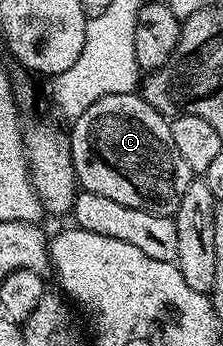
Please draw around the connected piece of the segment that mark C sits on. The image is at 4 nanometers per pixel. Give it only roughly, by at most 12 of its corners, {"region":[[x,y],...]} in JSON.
{"region":[[142,94],[69,138],[82,190],[174,216],[193,172]]}

